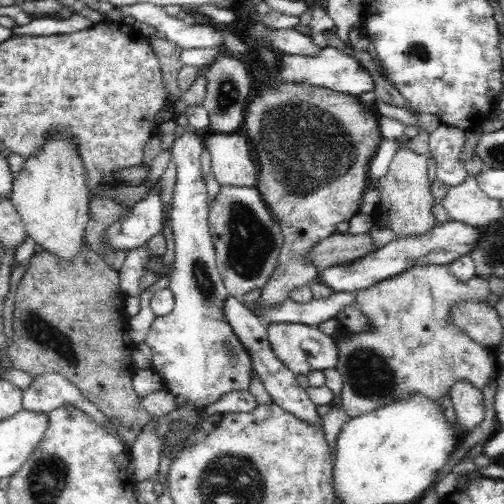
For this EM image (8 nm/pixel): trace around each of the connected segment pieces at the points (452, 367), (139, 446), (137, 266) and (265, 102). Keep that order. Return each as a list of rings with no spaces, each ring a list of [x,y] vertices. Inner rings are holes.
[[[426,262],[354,293],[358,299],[356,305],[368,319],[370,328],[364,332],[344,331],[342,338],[335,340],[338,359],[334,367],[342,377],[342,386],[336,393],[340,397],[341,407],[350,418],[416,393],[425,395],[441,406],[442,398],[449,396],[455,382],[468,381],[482,390],[499,369],[493,349],[474,342],[462,329],[453,325],[449,318],[454,303],[460,303],[461,300],[486,300],[491,293],[488,281],[475,276],[468,282],[460,282],[450,273],[448,265]]]
[[[148,421],[148,424],[140,430],[135,441],[131,444],[129,455],[129,475],[135,482],[142,482],[156,474],[158,470],[158,460],[160,460],[160,441],[157,440],[156,434],[153,433],[153,426],[156,421]]]
[[[147,242],[142,246],[136,246],[127,254],[125,263],[120,267],[118,274],[122,290],[128,297],[139,298],[141,292],[140,279],[145,273],[145,259],[150,257]]]
[[[262,84],[256,94],[252,94],[245,108],[244,132],[250,146],[258,150],[259,193],[285,238],[276,268],[268,282],[260,288],[256,302],[266,303],[268,307],[280,306],[289,299],[292,290],[309,284],[318,270],[311,265],[306,254],[318,242],[336,233],[339,222],[349,222],[360,214],[362,192],[368,190],[370,182],[367,167],[383,140],[377,114],[364,106],[359,97],[307,84],[280,84],[278,90]]]

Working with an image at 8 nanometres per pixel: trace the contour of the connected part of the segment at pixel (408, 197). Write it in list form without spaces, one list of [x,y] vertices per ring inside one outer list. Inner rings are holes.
[[[399,151],[393,159],[390,171],[379,178],[380,200],[372,213],[375,225],[394,232],[394,239],[419,237],[434,230],[438,220],[433,215],[436,203],[428,187],[426,157],[410,151]]]

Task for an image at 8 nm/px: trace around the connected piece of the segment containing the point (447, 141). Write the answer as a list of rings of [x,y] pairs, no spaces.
[[[441,125],[430,133],[430,151],[436,159],[435,178],[447,185],[464,182],[467,171],[460,159],[466,139],[466,131]]]

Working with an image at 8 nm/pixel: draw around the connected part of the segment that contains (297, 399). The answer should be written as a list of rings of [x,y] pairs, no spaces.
[[[227,295],[223,310],[226,310],[227,321],[234,330],[236,337],[243,343],[251,356],[252,367],[273,398],[273,402],[308,424],[322,424],[322,419],[316,413],[316,405],[306,394],[305,388],[300,387],[296,375],[288,367],[283,366],[283,363],[277,360],[273,354],[272,347],[268,342],[266,325],[262,323],[260,318],[242,301],[230,295]]]

